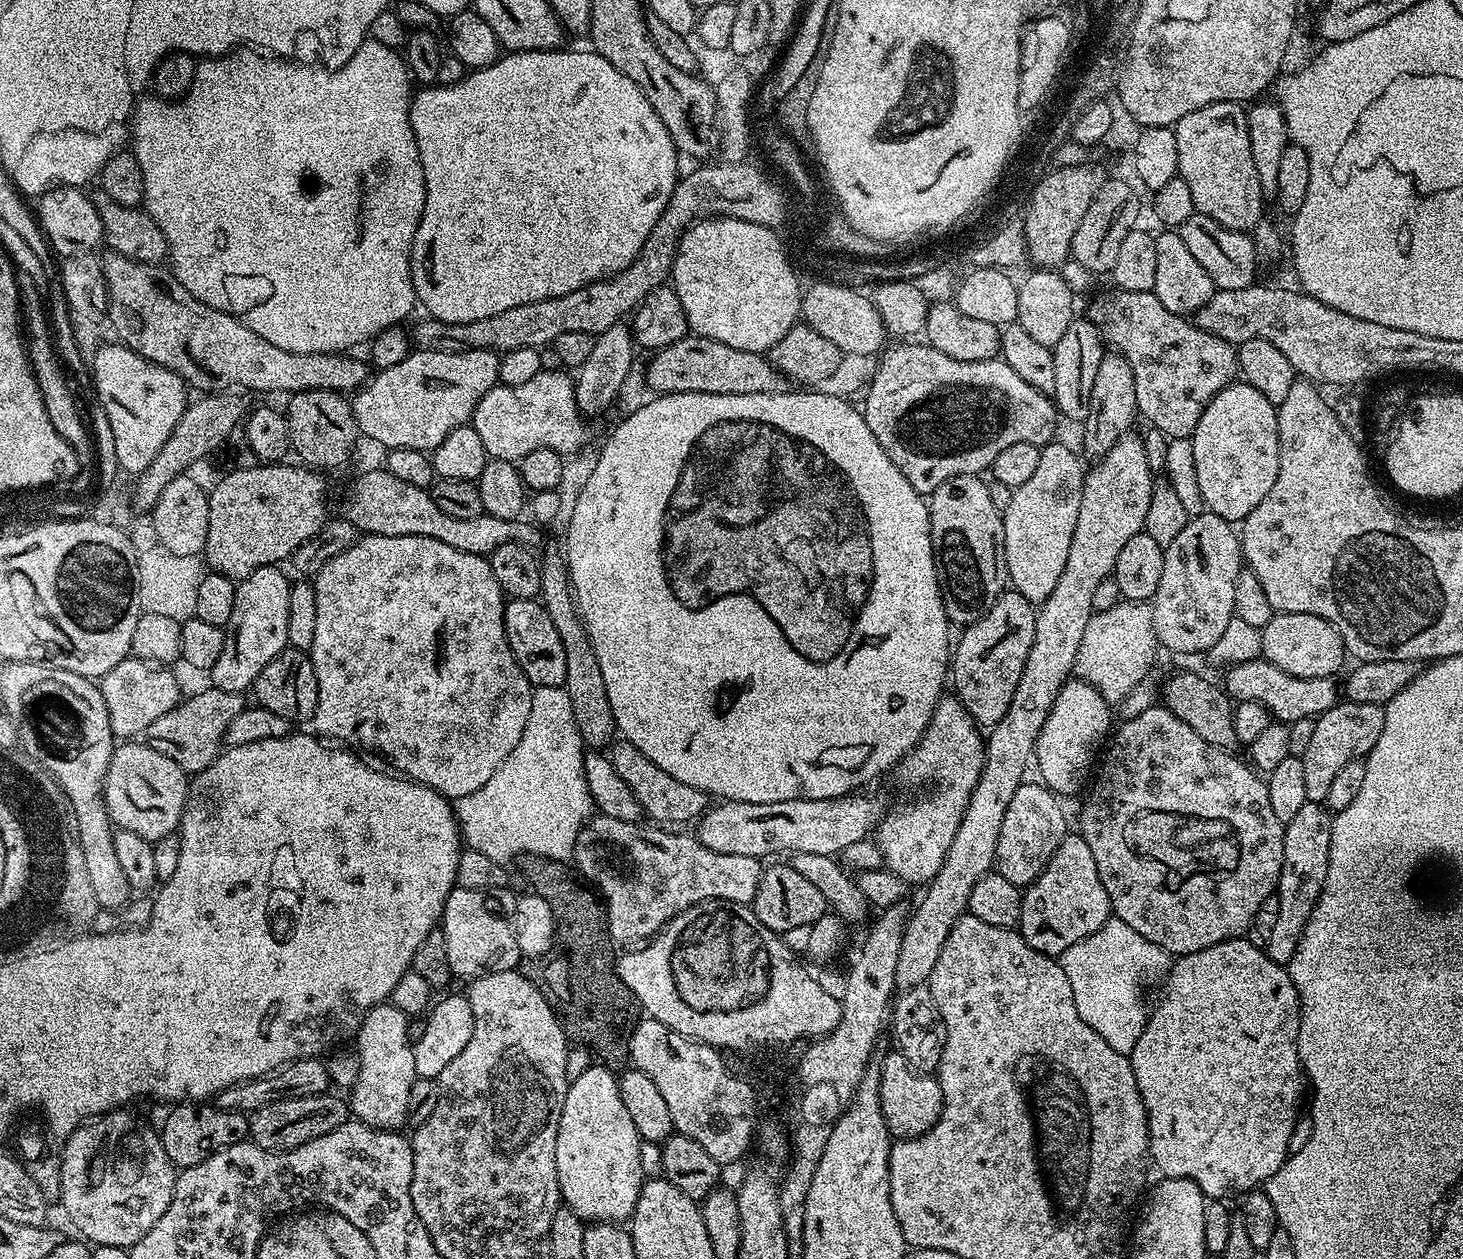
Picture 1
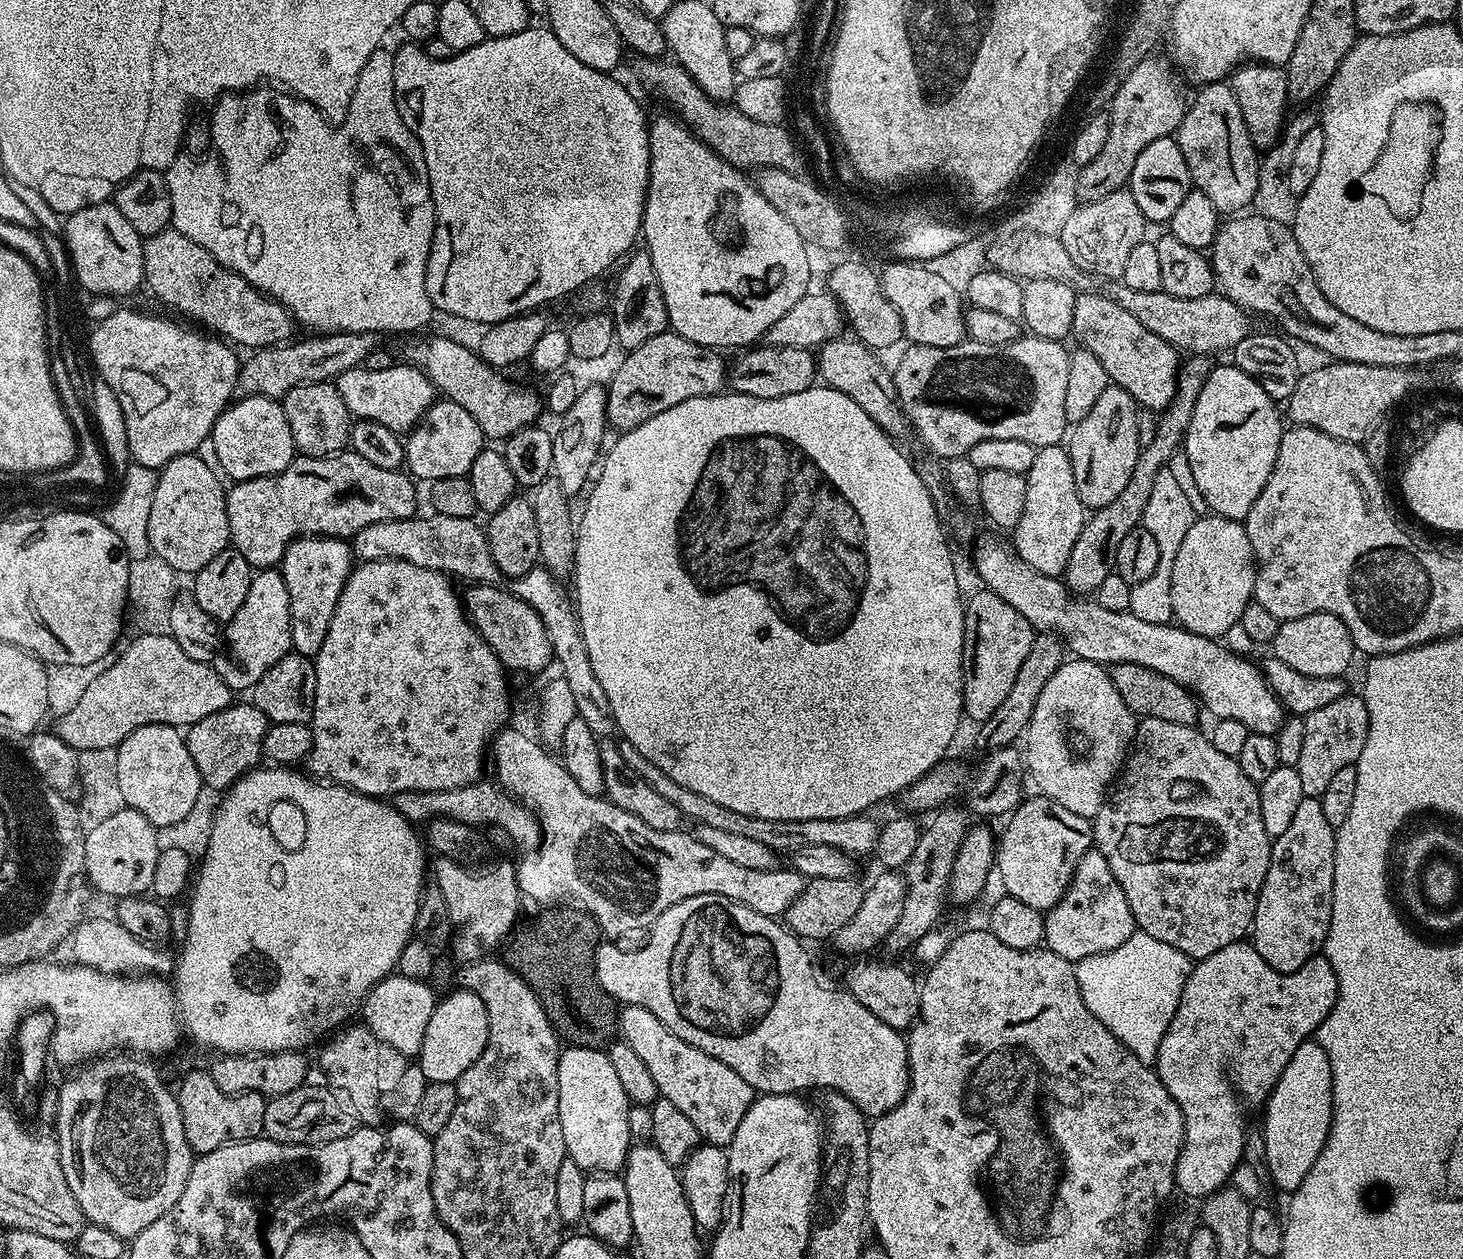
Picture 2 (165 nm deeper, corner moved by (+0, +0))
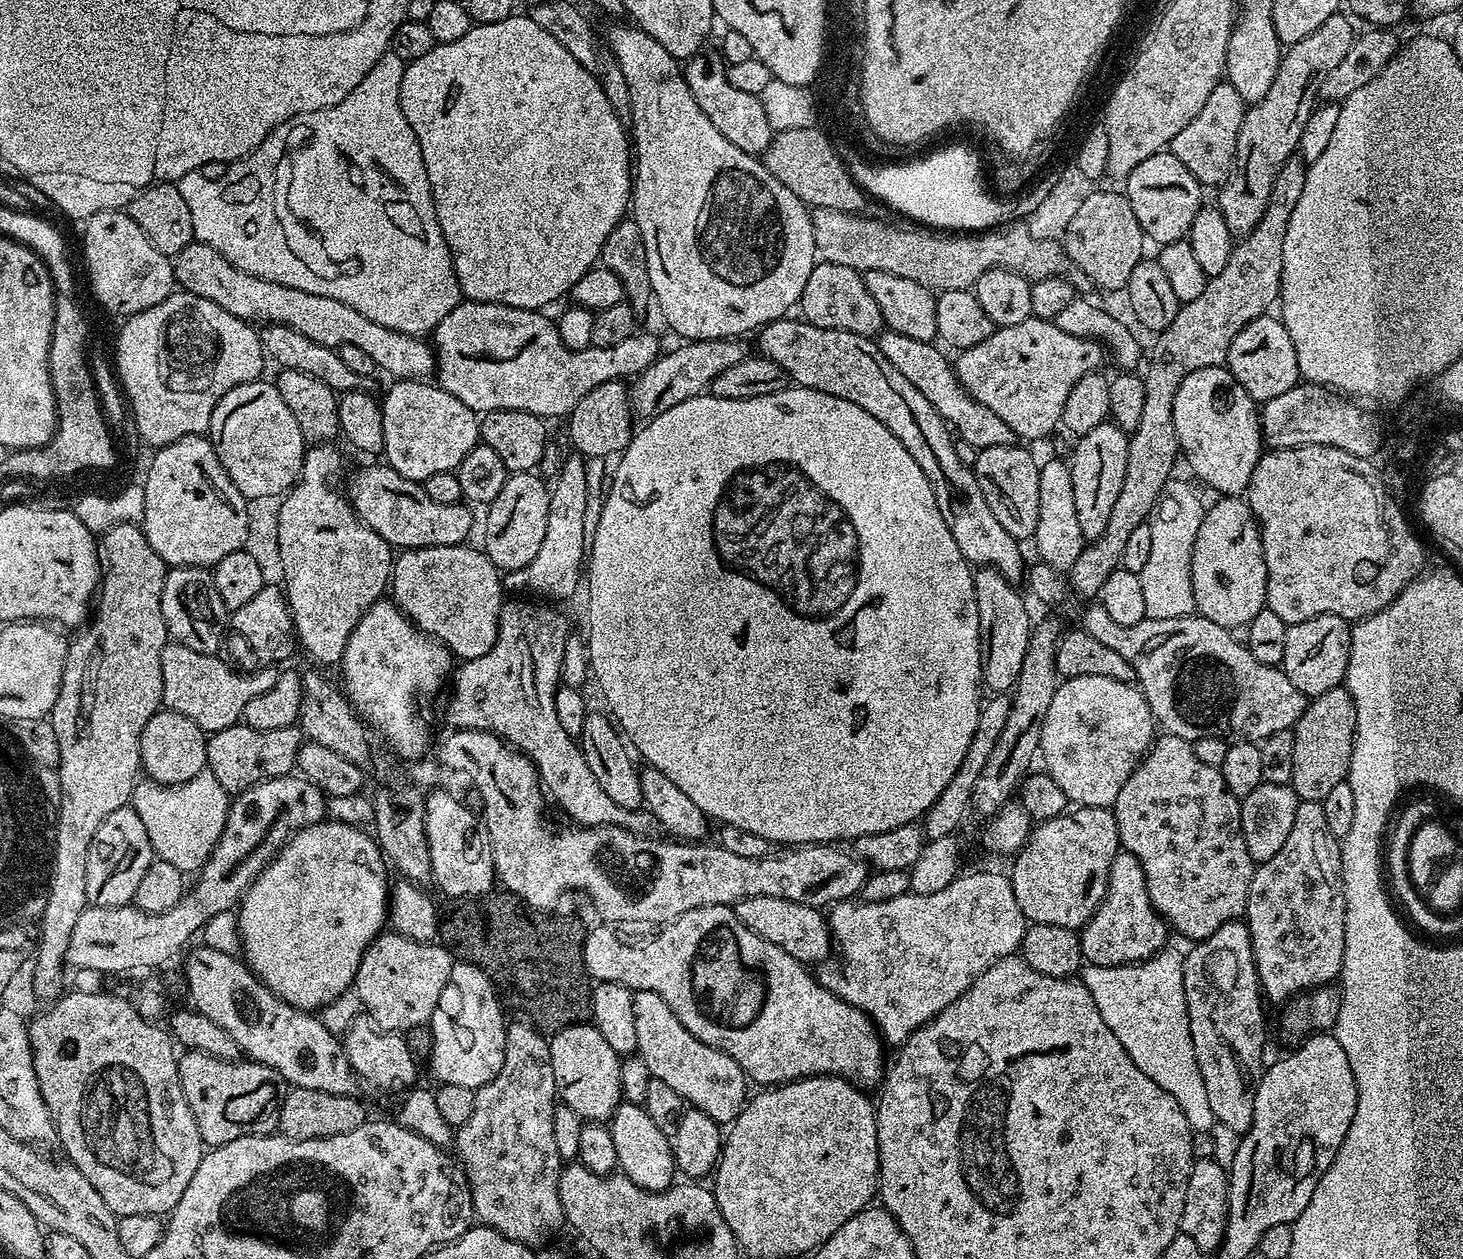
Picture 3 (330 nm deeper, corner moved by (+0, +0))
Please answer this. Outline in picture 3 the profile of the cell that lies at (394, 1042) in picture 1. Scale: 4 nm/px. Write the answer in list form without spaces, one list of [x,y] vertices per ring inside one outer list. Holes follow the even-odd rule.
[[[384,930],[368,947],[358,966],[354,991],[377,1029],[408,1034],[411,1028],[431,1021],[453,963],[453,953],[443,943],[414,942],[414,938]]]

